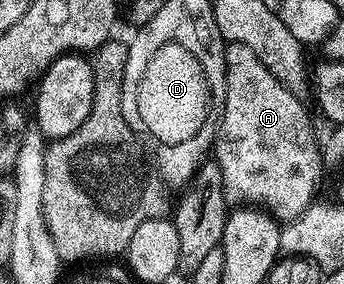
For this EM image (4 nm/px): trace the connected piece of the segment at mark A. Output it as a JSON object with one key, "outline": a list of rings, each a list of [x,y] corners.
{"outline":[[[229,42],[226,46],[226,98],[224,99],[224,107],[222,108],[222,119],[218,126],[218,135],[216,144],[212,149],[213,160],[218,162],[222,178],[224,179],[224,191],[226,192],[227,202],[237,204],[242,207],[257,207],[259,210],[265,210],[271,217],[279,222],[287,223],[297,219],[301,213],[305,212],[311,204],[316,200],[314,192],[318,189],[318,180],[322,177],[322,153],[318,150],[318,141],[314,138],[314,125],[310,122],[310,117],[306,114],[306,109],[302,106],[303,98],[292,90],[286,89],[276,79],[276,75],[272,75],[272,71],[268,71],[268,67],[264,67],[264,63],[260,63],[260,59],[256,55],[256,51],[252,51],[252,47],[248,47],[245,43]]]}

